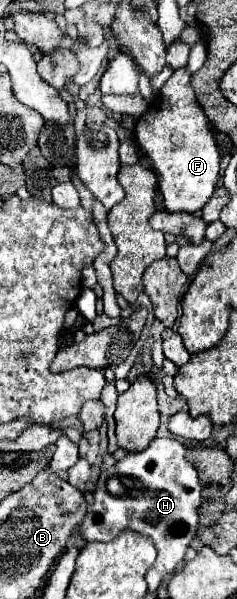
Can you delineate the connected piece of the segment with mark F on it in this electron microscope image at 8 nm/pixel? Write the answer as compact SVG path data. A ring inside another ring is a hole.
M188 67L176 69L160 93L150 101L148 111L136 122L136 141L144 155L148 155L152 161L158 175L158 187L164 195L166 211L170 213L200 211L212 197L220 177L218 145L190 79L192 73Z

